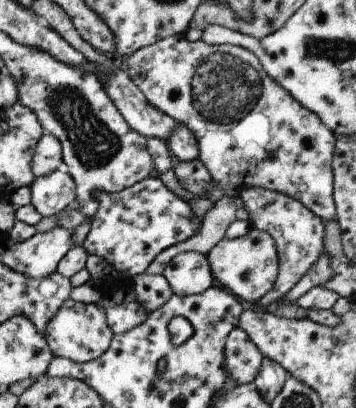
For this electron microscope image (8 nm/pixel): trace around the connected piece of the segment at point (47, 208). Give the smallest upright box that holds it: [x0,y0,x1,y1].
[31,169,76,217]

